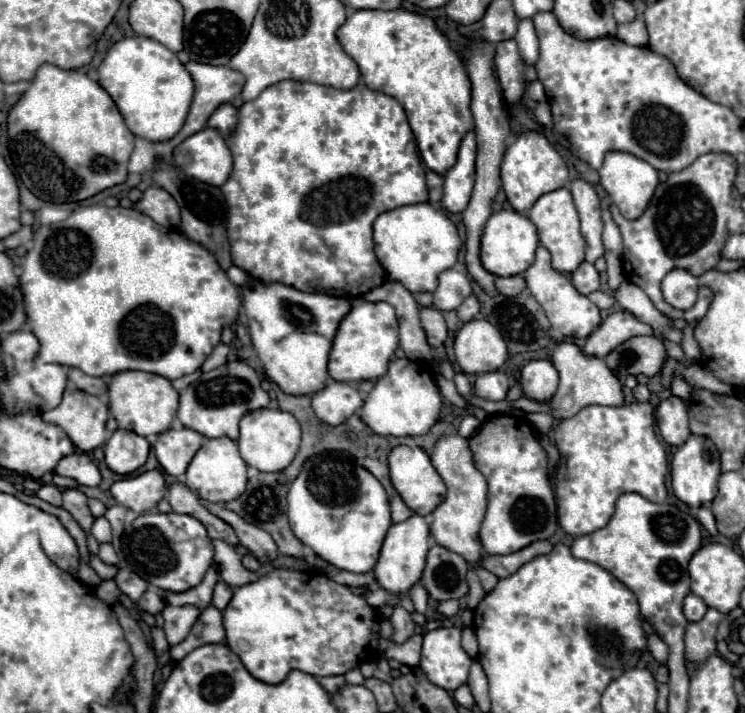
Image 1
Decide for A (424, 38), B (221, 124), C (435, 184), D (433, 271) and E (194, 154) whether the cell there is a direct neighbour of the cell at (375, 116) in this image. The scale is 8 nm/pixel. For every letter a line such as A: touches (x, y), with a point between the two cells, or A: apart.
A: touches (404, 113)
B: touches (236, 123)
C: touches (426, 185)
D: touches (372, 233)
E: touches (231, 160)

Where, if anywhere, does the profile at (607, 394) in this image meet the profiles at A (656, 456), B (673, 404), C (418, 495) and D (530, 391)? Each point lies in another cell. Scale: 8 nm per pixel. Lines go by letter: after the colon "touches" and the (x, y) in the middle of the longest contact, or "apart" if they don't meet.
A: touches (589, 405)
B: apart
C: apart
D: touches (558, 377)

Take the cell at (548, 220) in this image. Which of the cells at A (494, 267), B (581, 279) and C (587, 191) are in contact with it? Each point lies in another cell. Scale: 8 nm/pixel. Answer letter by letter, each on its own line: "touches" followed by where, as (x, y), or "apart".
A: touches (535, 226)
B: touches (577, 267)
C: touches (579, 221)

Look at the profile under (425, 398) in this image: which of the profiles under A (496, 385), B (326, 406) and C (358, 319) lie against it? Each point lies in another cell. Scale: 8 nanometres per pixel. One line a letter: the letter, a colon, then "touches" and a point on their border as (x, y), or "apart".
A: apart
B: touches (361, 406)
C: touches (387, 370)

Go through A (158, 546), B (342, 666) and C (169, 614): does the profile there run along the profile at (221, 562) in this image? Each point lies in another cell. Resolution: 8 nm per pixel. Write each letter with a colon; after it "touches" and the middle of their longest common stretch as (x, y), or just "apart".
A: touches (213, 552)
B: touches (247, 583)
C: apart

